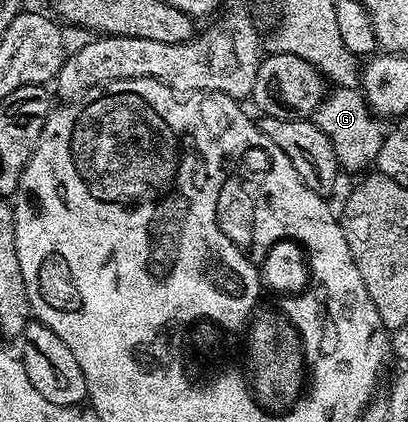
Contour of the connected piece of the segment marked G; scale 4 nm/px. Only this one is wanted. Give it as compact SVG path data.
M334 88L322 99L322 103L313 112L312 121L332 140L332 148L338 157L339 167L346 170L362 170L373 167L378 160L382 147L384 129L361 89L343 90Z

